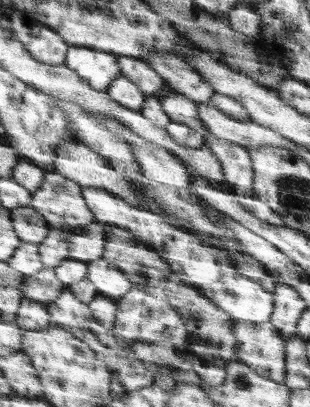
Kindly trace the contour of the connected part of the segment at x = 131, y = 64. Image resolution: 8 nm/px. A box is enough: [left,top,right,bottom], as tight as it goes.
[119,55,167,96]

